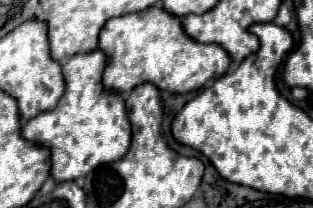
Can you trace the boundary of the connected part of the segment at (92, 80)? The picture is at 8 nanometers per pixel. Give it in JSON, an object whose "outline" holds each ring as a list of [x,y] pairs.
{"outline":[[[101,50],[75,54],[61,62],[65,92],[51,112],[39,114],[23,124],[21,136],[33,144],[45,146],[51,152],[51,178],[61,184],[67,180],[85,178],[91,170],[105,162],[123,158],[131,144],[131,126],[125,114],[125,100],[119,94],[105,92],[101,74],[105,56]]]}

